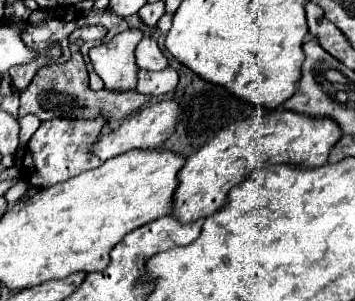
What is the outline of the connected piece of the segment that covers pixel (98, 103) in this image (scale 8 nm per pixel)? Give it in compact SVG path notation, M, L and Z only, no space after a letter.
M82 27L76 29L68 41L70 41L70 59L64 63L50 63L36 71L32 83L20 93L20 111L18 115L24 117L26 113L34 113L40 121L48 121L54 117L64 119L92 119L92 115L100 115L100 111L108 111L108 121L112 119L124 119L130 113L138 111L142 105L150 101L150 95L142 95L138 91L124 91L112 95L110 91L92 91L88 87L88 75L86 75L86 63L82 59L82 51L78 41L96 41L102 39L108 33L106 27Z

